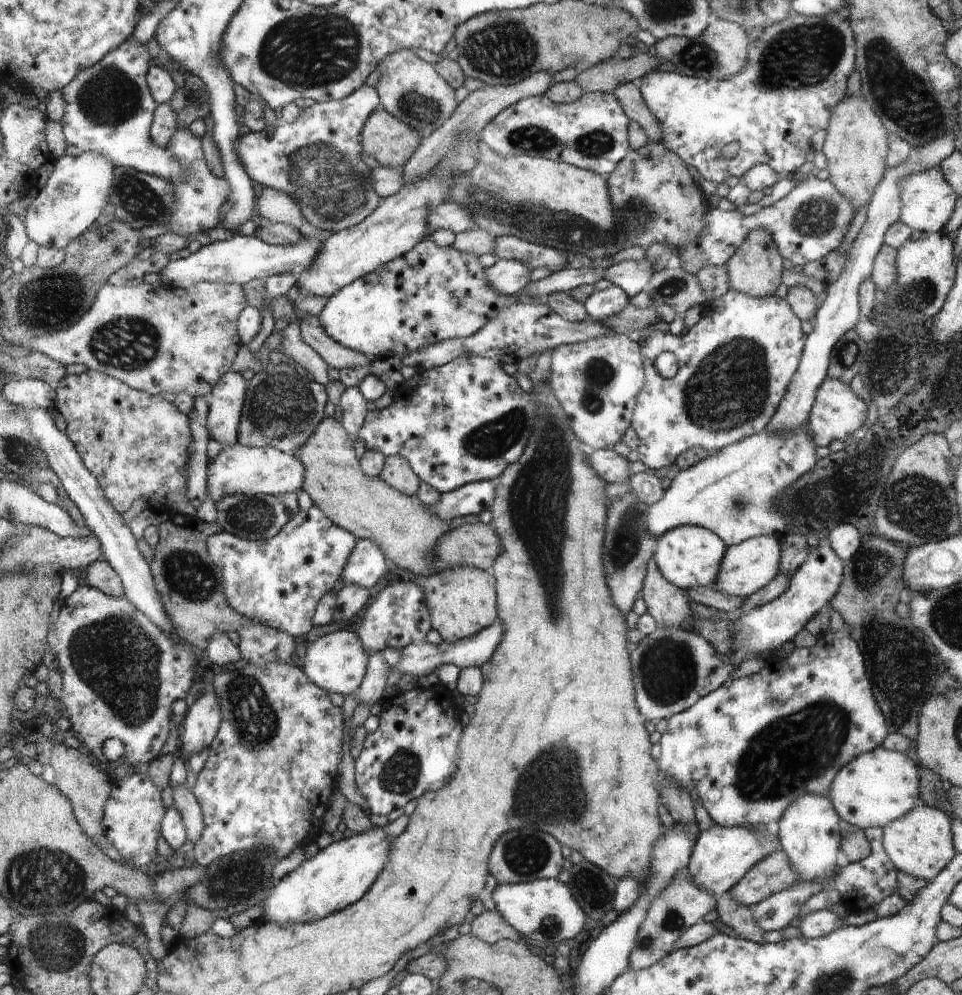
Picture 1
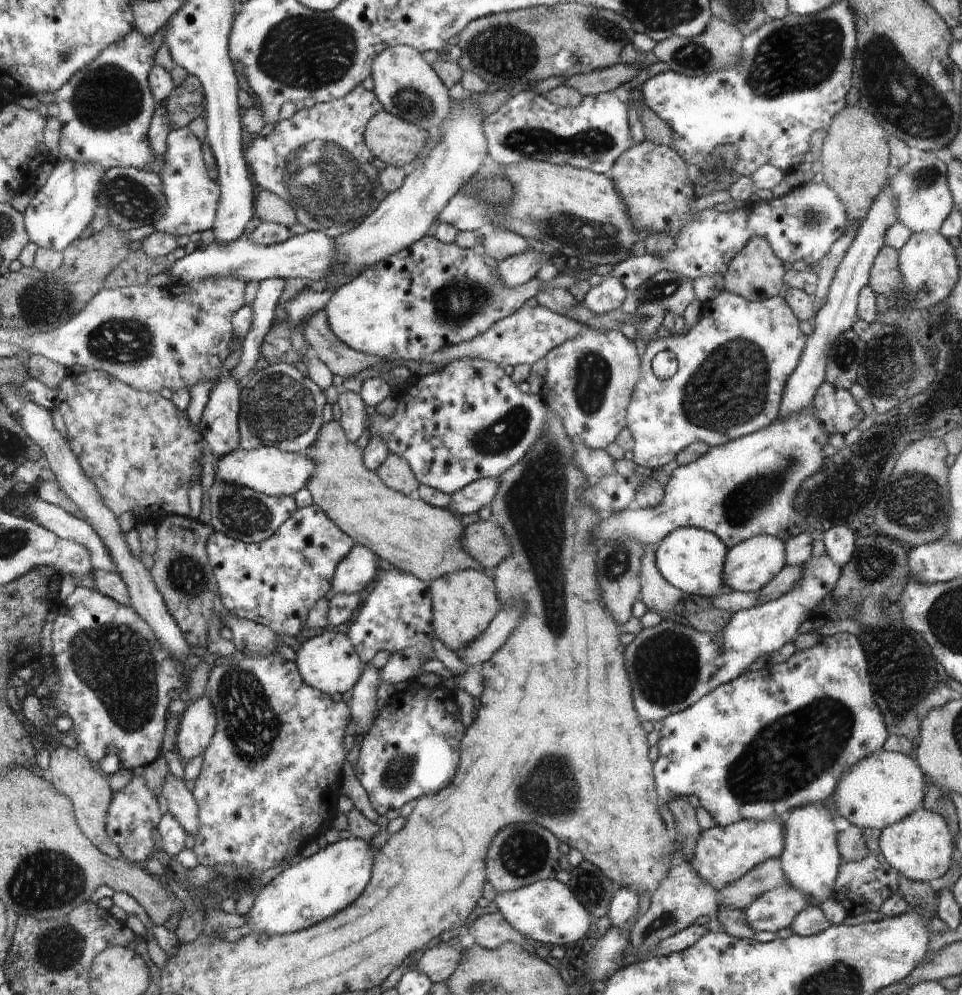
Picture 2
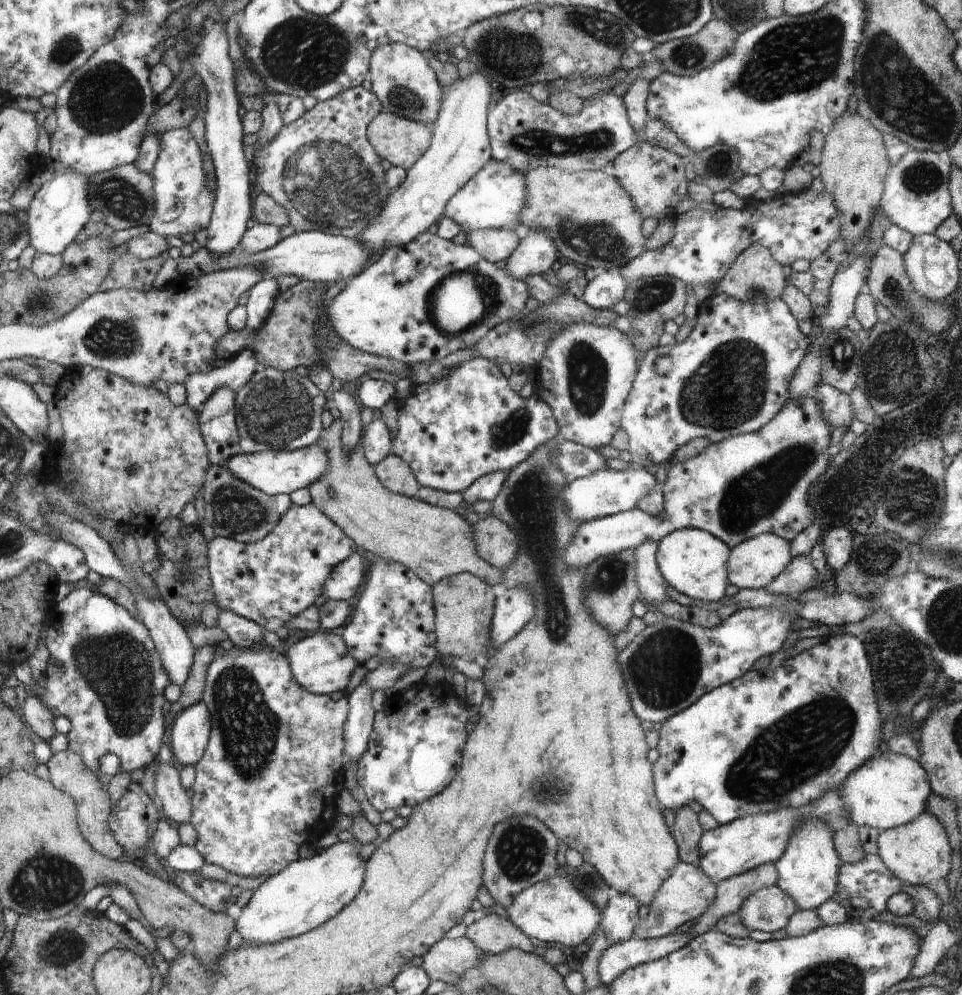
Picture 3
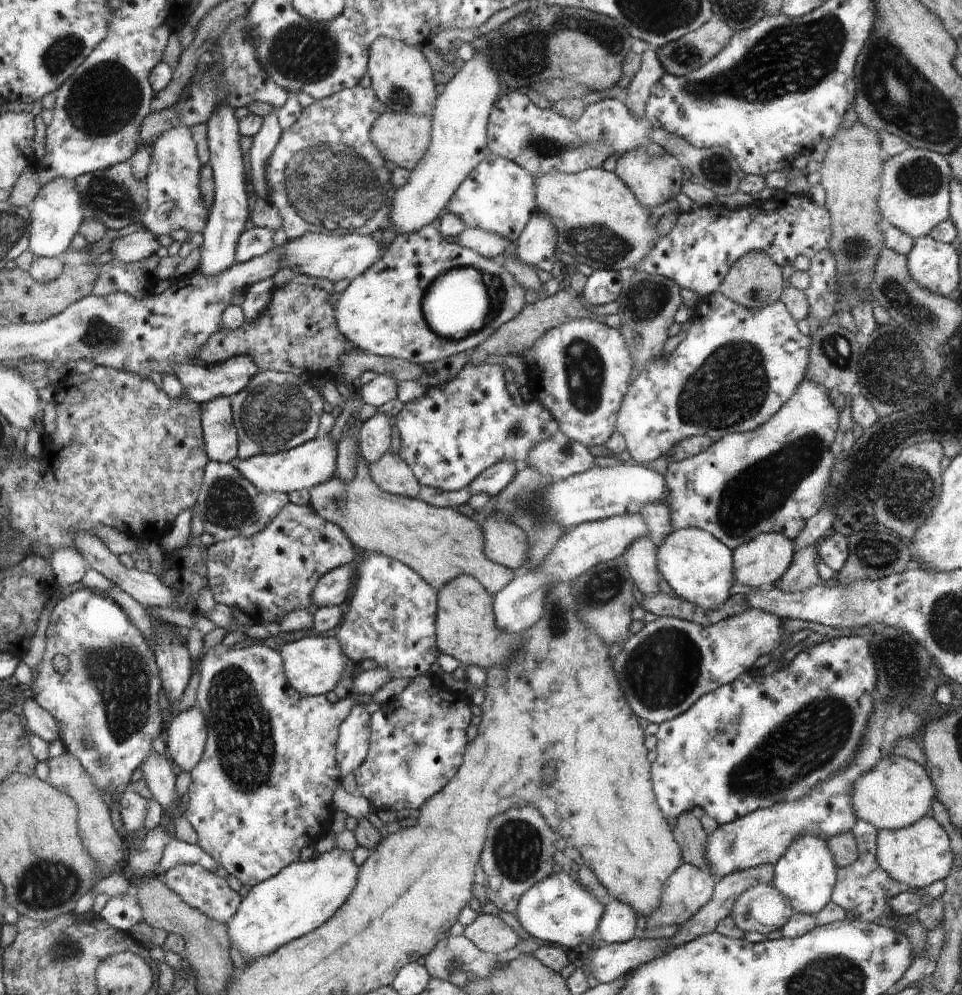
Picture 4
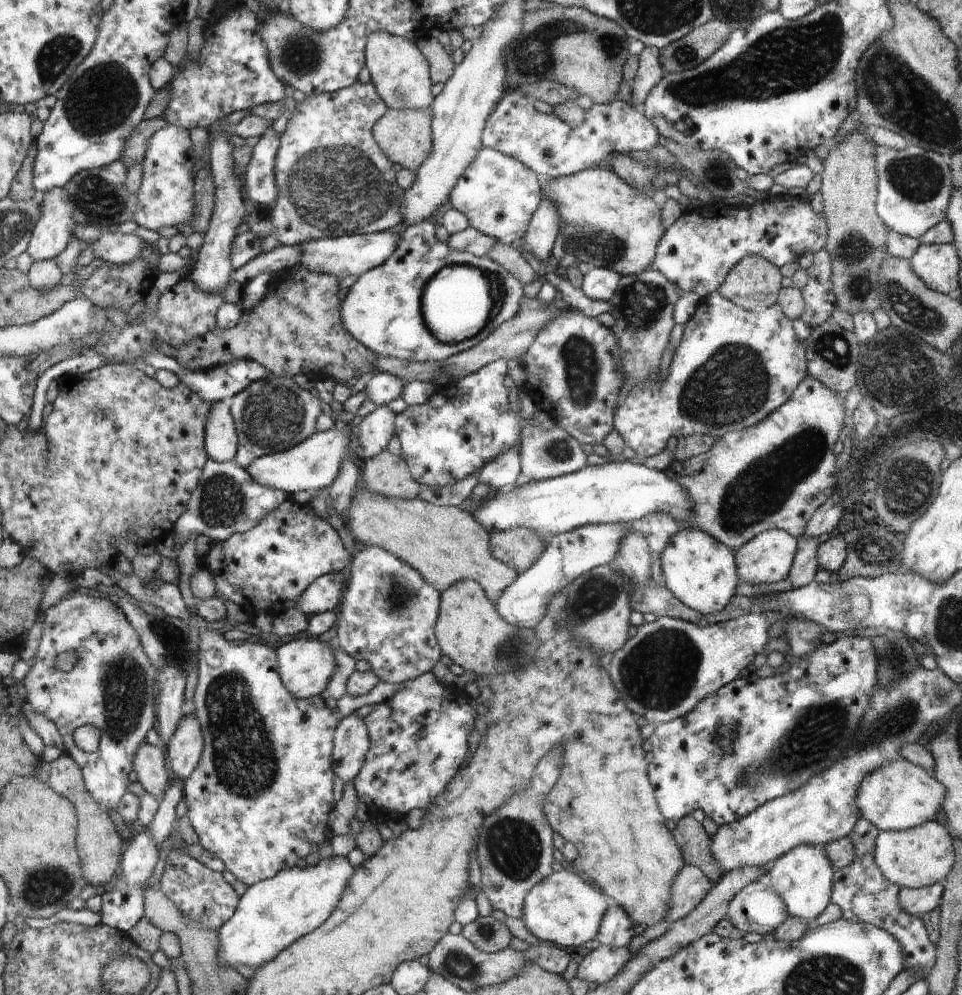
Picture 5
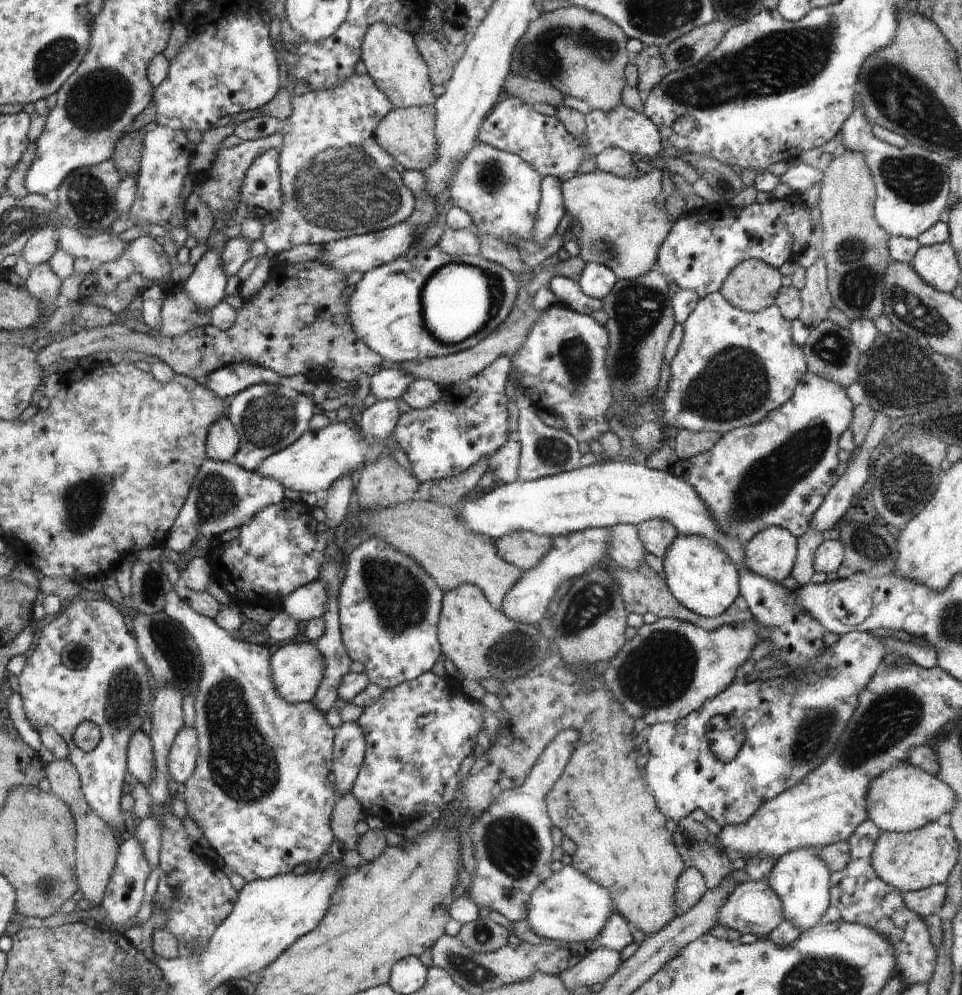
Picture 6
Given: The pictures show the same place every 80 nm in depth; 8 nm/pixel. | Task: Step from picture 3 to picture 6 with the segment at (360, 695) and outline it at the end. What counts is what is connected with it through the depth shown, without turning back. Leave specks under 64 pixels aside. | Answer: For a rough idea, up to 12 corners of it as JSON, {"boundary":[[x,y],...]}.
{"boundary":[[357,721],[336,729],[334,780],[350,792],[365,760]]}

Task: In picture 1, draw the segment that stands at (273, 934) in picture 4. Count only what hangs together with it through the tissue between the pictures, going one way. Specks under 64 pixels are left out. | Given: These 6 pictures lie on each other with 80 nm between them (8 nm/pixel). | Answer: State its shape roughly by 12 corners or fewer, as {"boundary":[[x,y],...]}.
{"boundary":[[384,827],[332,842],[272,886],[259,922],[355,904],[388,864]]}

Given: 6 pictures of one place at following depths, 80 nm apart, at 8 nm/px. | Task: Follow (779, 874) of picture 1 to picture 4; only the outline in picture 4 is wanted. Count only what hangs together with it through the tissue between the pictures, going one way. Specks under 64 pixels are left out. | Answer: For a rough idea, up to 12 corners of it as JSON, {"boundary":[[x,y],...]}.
{"boundary":[[773,865],[722,877],[670,946],[711,933],[745,890],[772,884]]}

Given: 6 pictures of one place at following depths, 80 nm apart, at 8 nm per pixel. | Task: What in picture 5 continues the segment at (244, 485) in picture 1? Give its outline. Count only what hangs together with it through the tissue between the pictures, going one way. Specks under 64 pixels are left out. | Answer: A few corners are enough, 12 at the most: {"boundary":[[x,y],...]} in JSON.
{"boundary":[[333,427],[246,470],[284,491],[331,486],[356,455],[352,435]]}

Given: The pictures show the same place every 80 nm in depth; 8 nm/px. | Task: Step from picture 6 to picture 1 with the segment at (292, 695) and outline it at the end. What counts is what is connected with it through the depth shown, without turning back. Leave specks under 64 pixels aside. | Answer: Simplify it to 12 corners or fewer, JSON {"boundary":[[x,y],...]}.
{"boundary":[[338,630],[307,643],[302,670],[318,688],[353,694],[369,656]]}

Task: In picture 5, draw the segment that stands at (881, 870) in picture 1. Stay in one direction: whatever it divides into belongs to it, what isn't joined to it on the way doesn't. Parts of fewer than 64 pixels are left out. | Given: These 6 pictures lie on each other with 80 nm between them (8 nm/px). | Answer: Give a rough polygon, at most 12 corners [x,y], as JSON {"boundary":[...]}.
{"boundary":[[860,817],[856,858],[833,871],[844,919],[884,929],[924,978],[936,947],[876,866],[878,828]]}

